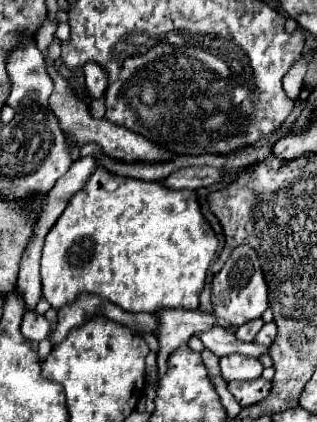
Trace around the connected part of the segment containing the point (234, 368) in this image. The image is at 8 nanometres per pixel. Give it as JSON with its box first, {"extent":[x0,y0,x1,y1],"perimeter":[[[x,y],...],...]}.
{"extent":[221,355,263,381],"perimeter":[[[227,355],[221,357],[221,377],[225,381],[251,381],[261,377],[263,373],[263,365],[259,359],[255,357],[245,357],[245,355]]]}

